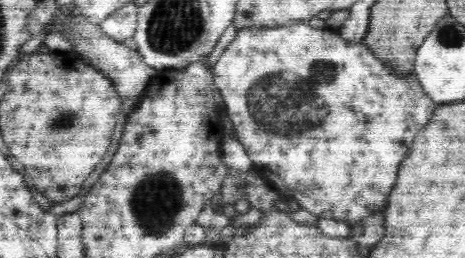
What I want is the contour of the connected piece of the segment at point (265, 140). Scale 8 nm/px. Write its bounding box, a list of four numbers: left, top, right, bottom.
[213,21,438,227]

